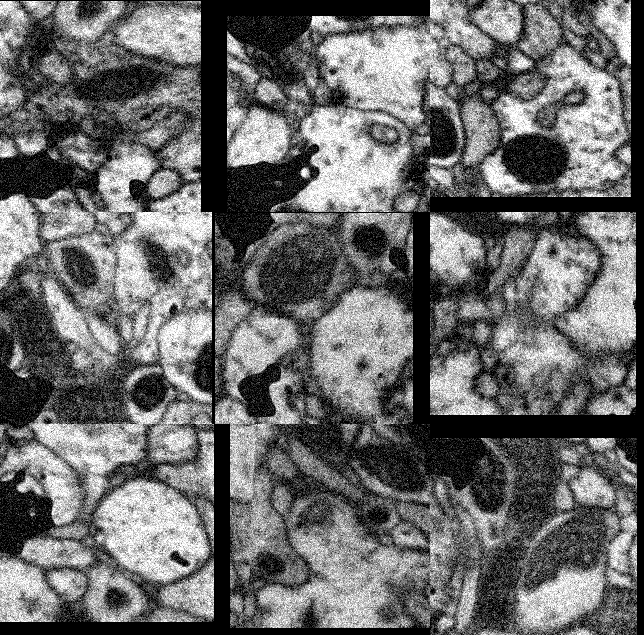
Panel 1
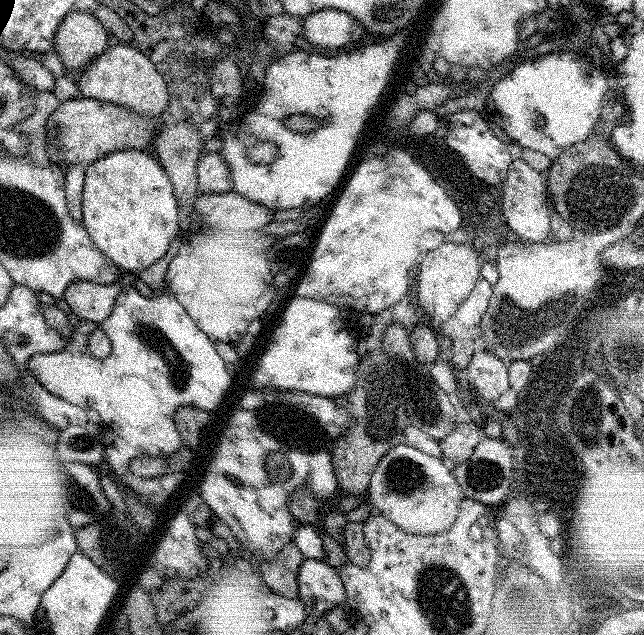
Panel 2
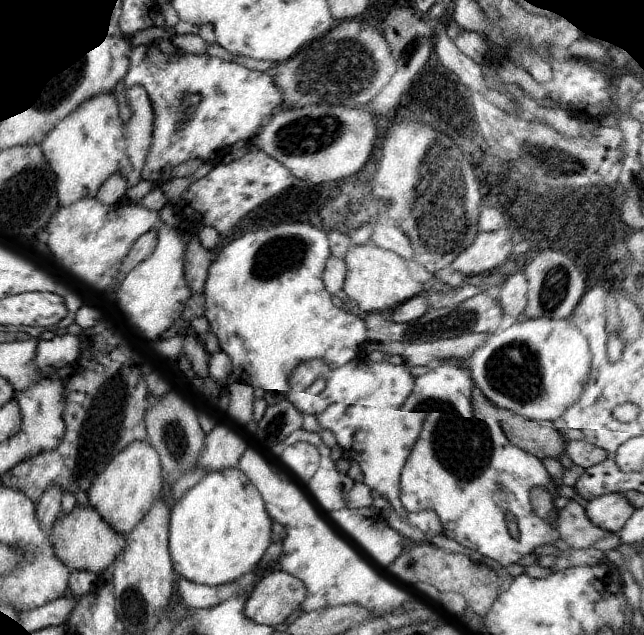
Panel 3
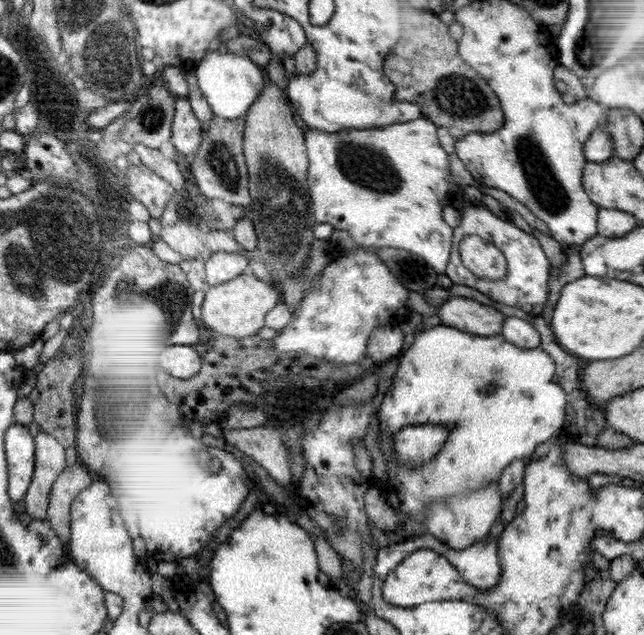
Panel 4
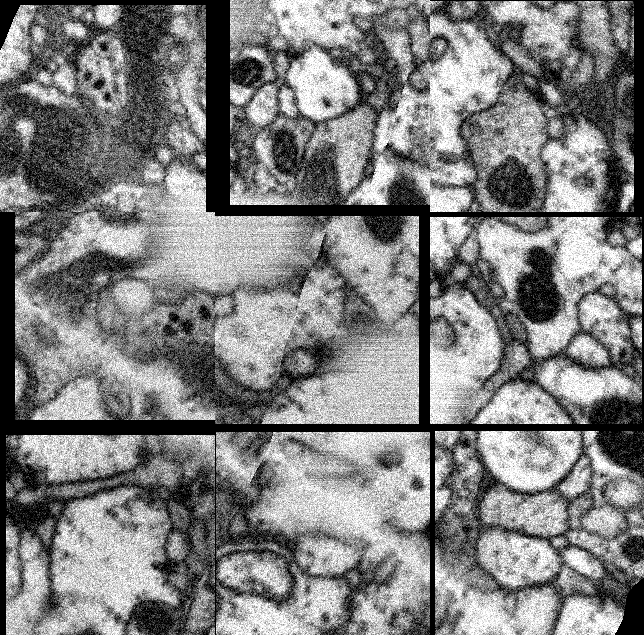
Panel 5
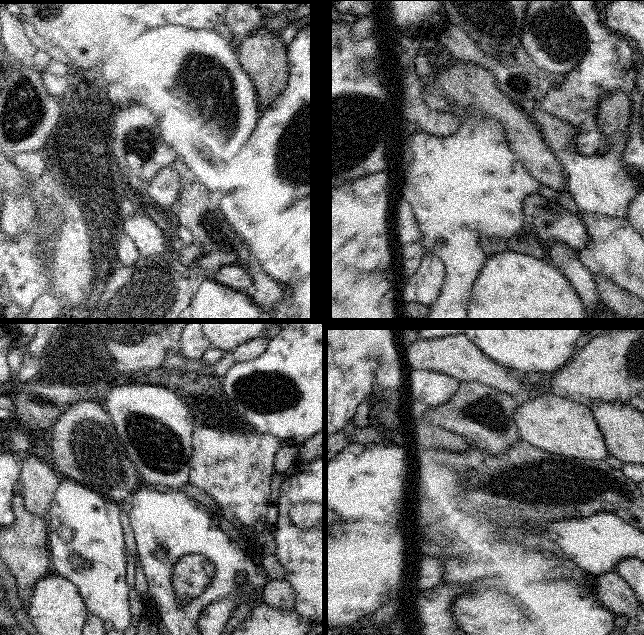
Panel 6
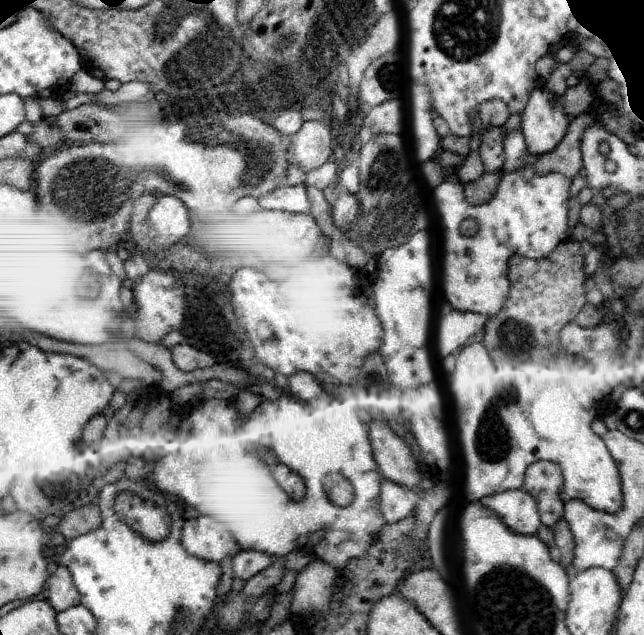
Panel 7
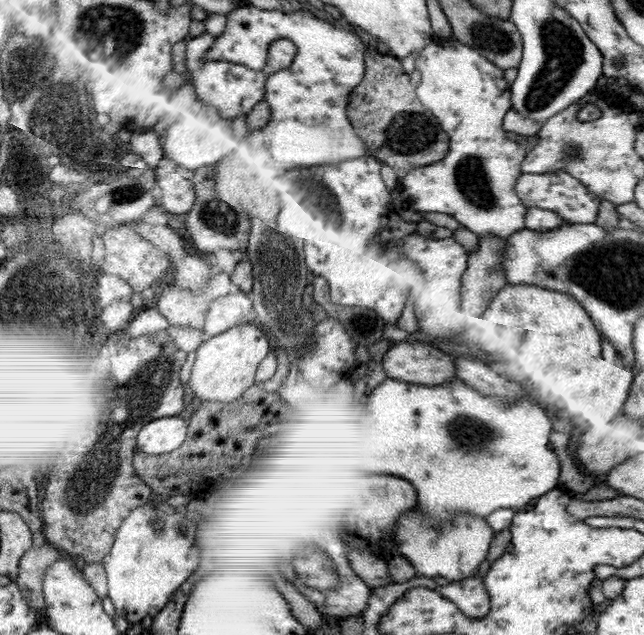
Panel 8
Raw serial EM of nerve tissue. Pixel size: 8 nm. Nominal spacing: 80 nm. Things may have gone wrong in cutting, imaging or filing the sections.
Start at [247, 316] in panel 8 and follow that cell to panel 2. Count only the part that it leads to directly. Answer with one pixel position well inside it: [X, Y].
[471, 311]

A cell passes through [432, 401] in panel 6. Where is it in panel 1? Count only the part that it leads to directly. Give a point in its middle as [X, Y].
[68, 584]

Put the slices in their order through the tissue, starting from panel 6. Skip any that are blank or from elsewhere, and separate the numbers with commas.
6, 3, 1, 2, 7, 5, 4, 8

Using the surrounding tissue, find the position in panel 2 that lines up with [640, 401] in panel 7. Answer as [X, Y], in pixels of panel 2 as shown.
[88, 463]

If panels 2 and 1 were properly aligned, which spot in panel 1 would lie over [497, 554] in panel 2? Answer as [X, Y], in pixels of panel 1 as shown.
[119, 319]

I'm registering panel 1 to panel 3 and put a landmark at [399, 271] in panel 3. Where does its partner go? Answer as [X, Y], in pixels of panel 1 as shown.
[244, 130]

